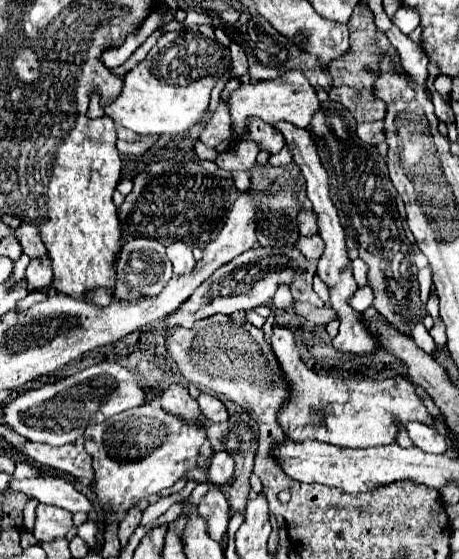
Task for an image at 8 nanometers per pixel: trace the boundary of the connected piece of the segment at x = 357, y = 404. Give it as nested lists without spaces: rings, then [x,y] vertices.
[[[273,325],[273,353],[289,383],[289,397],[277,413],[277,423],[291,441],[325,441],[345,447],[377,447],[393,443],[397,435],[397,423],[419,421],[435,427],[423,401],[417,401],[415,385],[405,377],[391,377],[385,381],[357,381],[341,377],[323,377],[309,371],[299,359],[293,331],[281,325]]]

